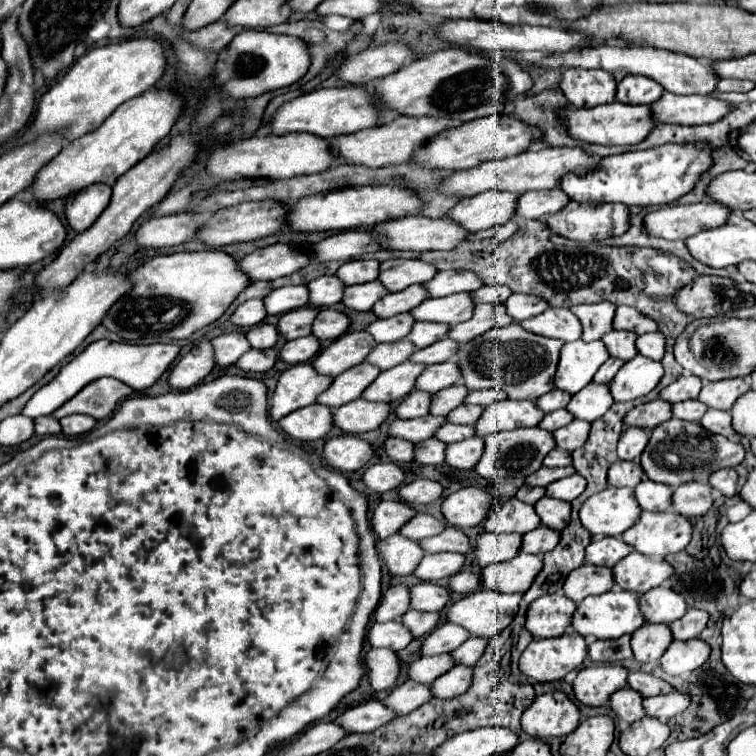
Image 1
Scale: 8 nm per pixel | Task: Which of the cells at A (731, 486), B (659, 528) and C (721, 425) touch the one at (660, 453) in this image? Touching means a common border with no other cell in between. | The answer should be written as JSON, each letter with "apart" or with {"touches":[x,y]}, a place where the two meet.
{"A":{"touches":[718,470]},"B":"apart","C":{"touches":[714,432]}}

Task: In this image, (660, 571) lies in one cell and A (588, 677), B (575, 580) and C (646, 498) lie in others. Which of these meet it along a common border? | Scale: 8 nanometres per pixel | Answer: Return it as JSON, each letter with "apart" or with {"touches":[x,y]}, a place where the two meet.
{"A":"apart","B":{"touches":[613,576]},"C":"apart"}

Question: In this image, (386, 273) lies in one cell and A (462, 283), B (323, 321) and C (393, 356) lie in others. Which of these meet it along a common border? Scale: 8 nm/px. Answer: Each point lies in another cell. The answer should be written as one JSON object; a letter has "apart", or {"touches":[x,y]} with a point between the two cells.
{"A":{"touches":[432,278]},"B":"apart","C":"apart"}

